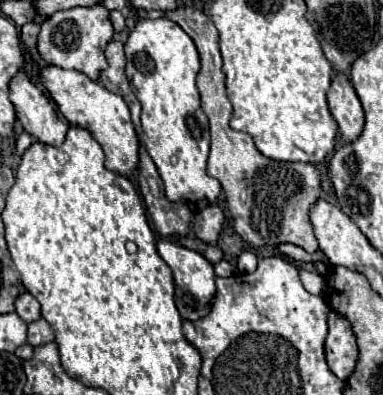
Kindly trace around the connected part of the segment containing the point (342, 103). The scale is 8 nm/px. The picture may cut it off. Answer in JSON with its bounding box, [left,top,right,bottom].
[327,73,365,143]

